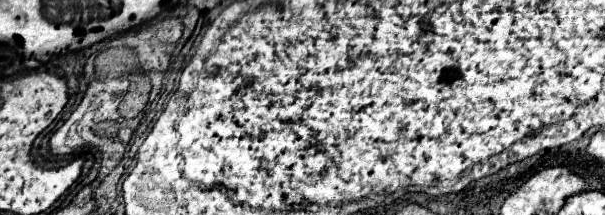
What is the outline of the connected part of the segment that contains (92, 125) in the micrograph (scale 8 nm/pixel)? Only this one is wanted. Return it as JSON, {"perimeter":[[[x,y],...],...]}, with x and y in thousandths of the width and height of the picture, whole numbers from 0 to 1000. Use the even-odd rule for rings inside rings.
{"perimeter":[[[203,358],[200,367],[174,367],[174,377],[150,377],[144,395],[144,423],[134,460],[134,479],[127,488],[127,507],[117,526],[114,553],[84,628],[81,647],[81,702],[88,721],[121,721],[131,693],[131,656],[144,656],[140,684],[154,674],[167,702],[167,786],[160,814],[160,860],[167,851],[167,833],[200,749],[207,674],[213,665],[220,600],[230,581],[230,553],[223,563],[210,563],[193,526],[193,488],[203,470],[210,414],[213,414],[217,358]],[[175,544],[200,544],[197,563],[175,563]]]}

